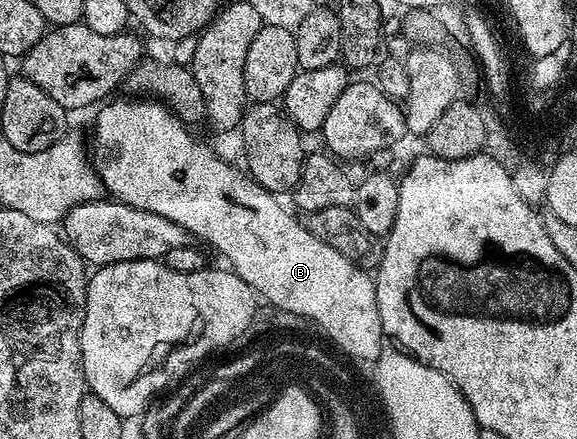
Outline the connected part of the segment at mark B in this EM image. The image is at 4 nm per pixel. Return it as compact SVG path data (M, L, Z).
M110 99L96 109L93 144L91 140L93 171L112 199L169 218L196 239L198 236L202 245L213 244L214 250L225 256L224 263L246 280L265 304L277 301L286 310L317 319L319 326L324 326L327 334L332 334L349 354L365 359L377 352L377 285L366 269L350 262L339 250L331 250L327 242L319 242L300 219L296 220L277 201L280 199L274 193L256 184L240 167L232 168L227 161L220 160L203 141L196 140L189 133L190 125L175 116L160 99L117 99Z

